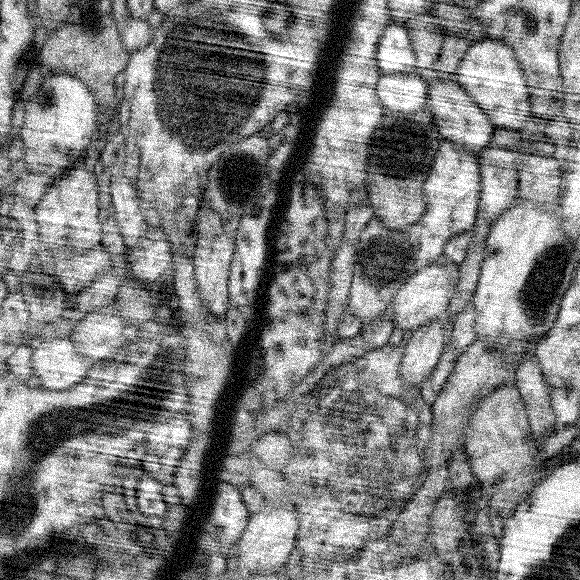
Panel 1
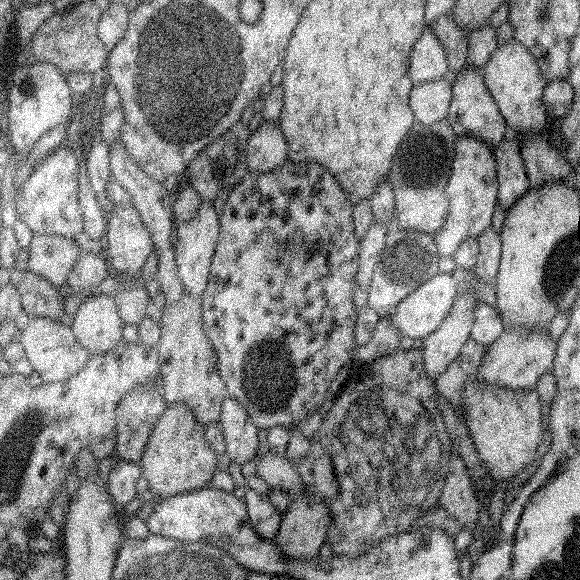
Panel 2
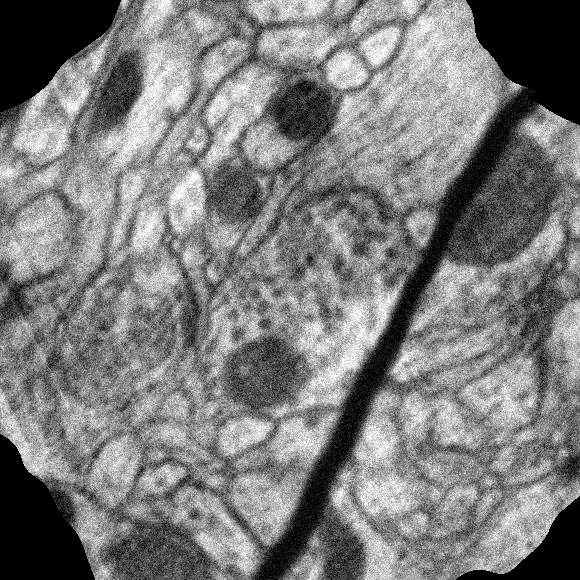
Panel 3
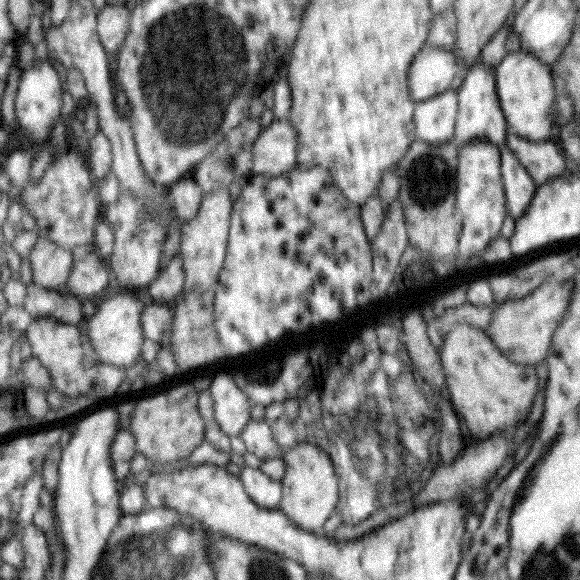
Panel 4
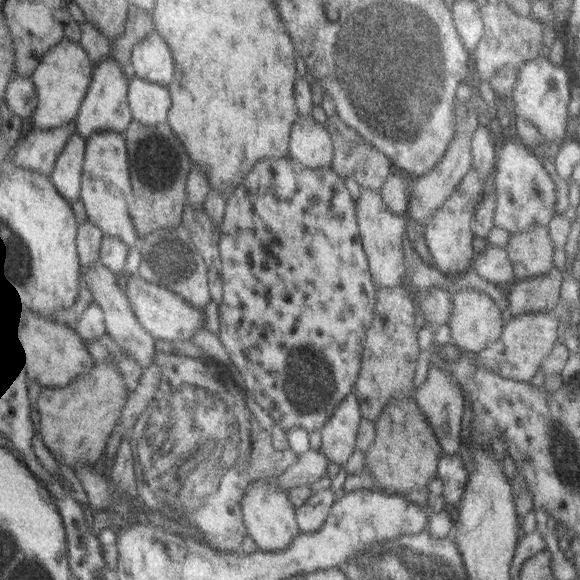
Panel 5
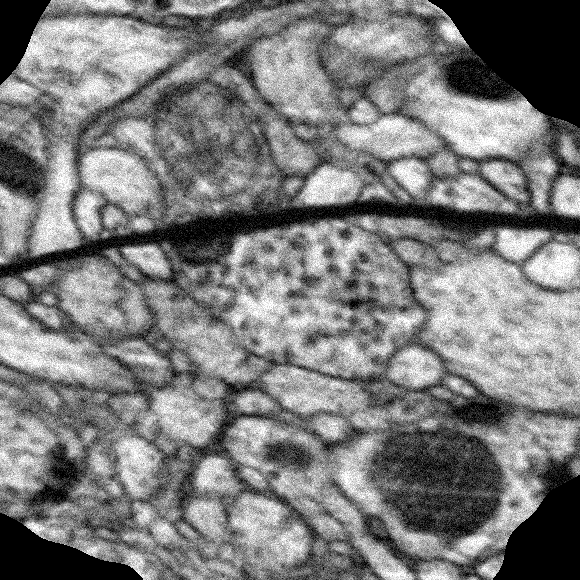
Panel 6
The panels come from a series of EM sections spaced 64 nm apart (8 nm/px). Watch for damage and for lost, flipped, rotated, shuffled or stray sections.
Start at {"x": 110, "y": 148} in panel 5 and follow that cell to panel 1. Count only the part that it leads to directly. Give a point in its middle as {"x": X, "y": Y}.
{"x": 454, "y": 193}

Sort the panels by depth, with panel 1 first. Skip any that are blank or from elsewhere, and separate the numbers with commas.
1, 3, 2, 5, 4, 6

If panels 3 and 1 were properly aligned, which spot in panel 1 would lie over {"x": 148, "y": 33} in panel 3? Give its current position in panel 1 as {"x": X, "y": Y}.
{"x": 571, "y": 211}

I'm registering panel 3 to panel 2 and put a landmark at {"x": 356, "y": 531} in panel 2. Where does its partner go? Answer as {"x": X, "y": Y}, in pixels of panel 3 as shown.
{"x": 84, "y": 419}

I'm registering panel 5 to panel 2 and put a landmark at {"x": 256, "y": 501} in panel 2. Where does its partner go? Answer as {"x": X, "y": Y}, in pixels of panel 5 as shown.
{"x": 323, "y": 501}

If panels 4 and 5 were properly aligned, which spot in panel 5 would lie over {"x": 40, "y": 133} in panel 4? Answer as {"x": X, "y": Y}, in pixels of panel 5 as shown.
{"x": 543, "y": 120}

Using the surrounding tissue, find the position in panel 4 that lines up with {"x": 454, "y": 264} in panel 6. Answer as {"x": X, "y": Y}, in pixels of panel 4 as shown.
{"x": 382, "y": 165}

